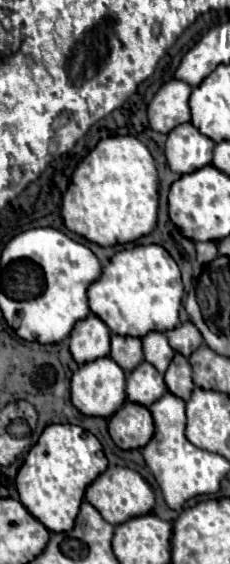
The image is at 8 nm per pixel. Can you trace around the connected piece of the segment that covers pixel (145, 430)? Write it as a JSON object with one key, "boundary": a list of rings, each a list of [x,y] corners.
{"boundary":[[[125,402],[123,408],[109,418],[109,434],[121,450],[143,448],[153,436],[151,412],[141,404]]]}

